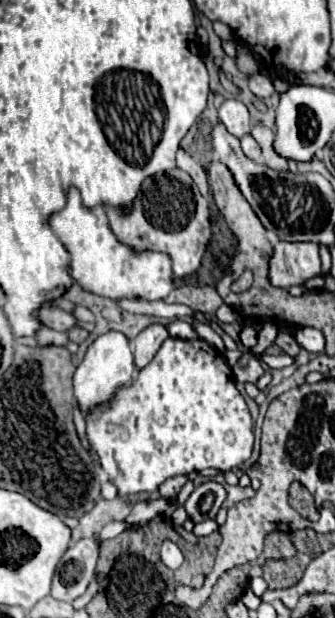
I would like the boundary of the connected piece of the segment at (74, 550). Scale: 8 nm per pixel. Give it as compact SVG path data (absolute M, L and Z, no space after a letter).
M82 538L68 546L54 574L52 596L56 600L74 602L82 596L94 576L98 562L98 544L92 538Z

